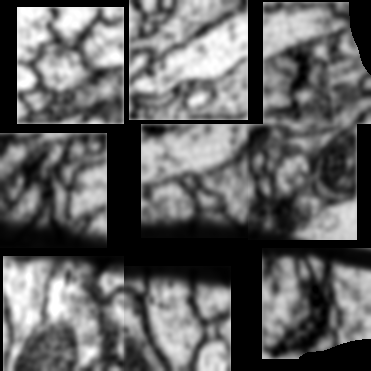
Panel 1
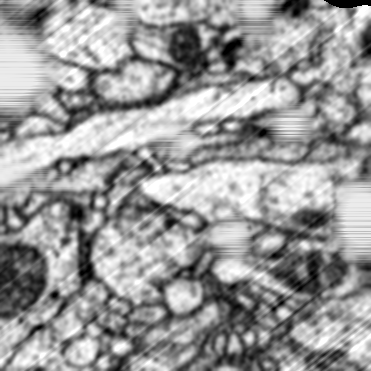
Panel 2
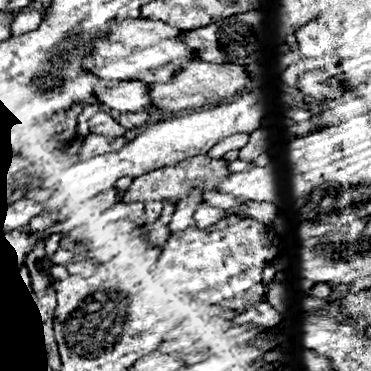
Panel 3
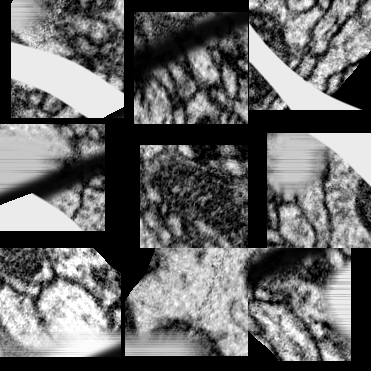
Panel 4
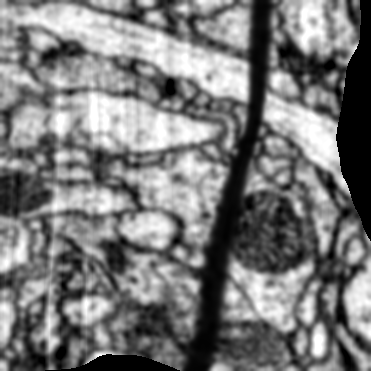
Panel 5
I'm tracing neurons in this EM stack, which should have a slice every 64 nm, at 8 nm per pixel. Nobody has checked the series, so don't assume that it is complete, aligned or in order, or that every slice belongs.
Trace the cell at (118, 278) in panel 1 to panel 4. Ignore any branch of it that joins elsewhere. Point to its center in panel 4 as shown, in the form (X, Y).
(297, 232)

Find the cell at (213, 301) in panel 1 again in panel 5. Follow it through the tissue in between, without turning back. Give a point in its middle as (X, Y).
(79, 310)

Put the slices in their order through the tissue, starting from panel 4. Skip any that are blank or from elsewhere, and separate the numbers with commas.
4, 3, 2, 5, 1

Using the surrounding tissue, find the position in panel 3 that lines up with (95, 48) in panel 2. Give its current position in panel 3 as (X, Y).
(129, 61)

